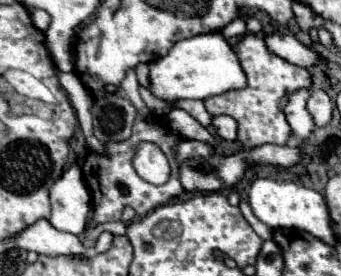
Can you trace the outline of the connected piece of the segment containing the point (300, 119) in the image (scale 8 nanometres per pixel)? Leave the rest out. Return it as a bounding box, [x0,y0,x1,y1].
[284,89,314,141]

